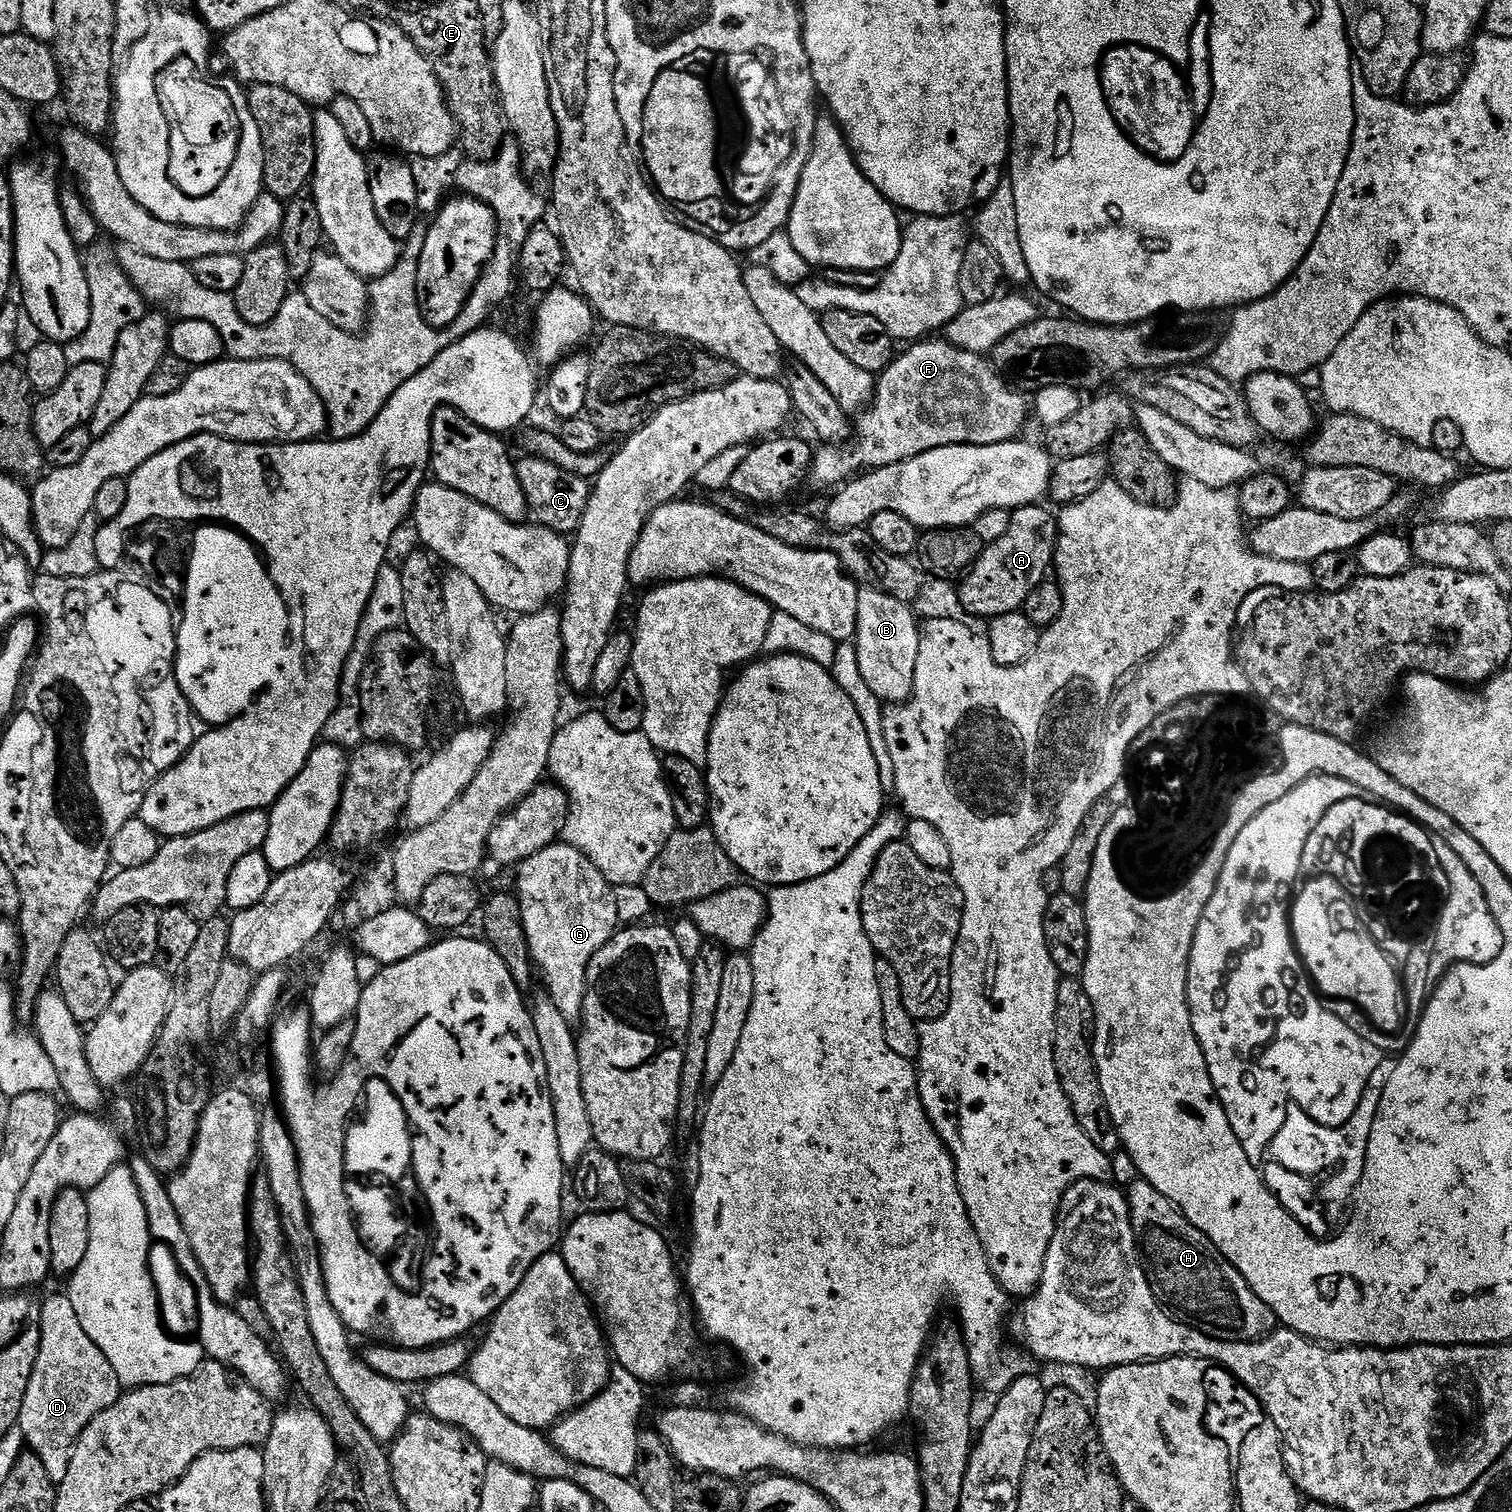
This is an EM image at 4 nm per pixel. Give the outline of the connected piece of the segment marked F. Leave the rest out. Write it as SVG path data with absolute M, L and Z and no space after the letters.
M924 338L919 342L913 343L911 346L899 353L893 359L885 372L879 373L876 390L872 398L872 403L859 413L860 421L857 419L854 424L854 441L841 442L839 444L825 443L824 448L817 447L812 458L812 470L810 473L811 483L816 483L820 488L832 488L843 485L845 482L853 479L857 474L863 473L865 470L873 468L885 468L886 466L894 466L903 460L914 458L918 454L926 454L926 450L938 450L942 446L954 446L955 444L973 444L974 446L990 446L991 444L1004 444L1008 440L1015 440L1021 435L1020 431L1024 428L1024 423L1028 420L1028 412L1030 416L1030 400L1023 396L1019 387L1013 386L1002 375L1001 369L997 368L995 363L987 355L979 352L971 352L970 350L962 350L958 346L954 346L946 338L940 340L932 340L936 338Z

